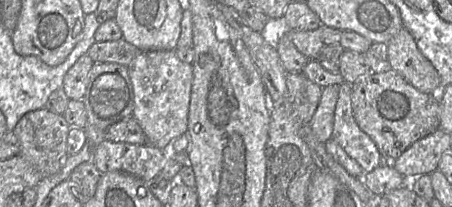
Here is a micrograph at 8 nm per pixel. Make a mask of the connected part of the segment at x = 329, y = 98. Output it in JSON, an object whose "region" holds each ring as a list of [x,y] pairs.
{"region":[[[339,85],[322,88],[320,101],[312,118],[312,130],[320,142],[326,143],[332,137],[338,95]]]}

